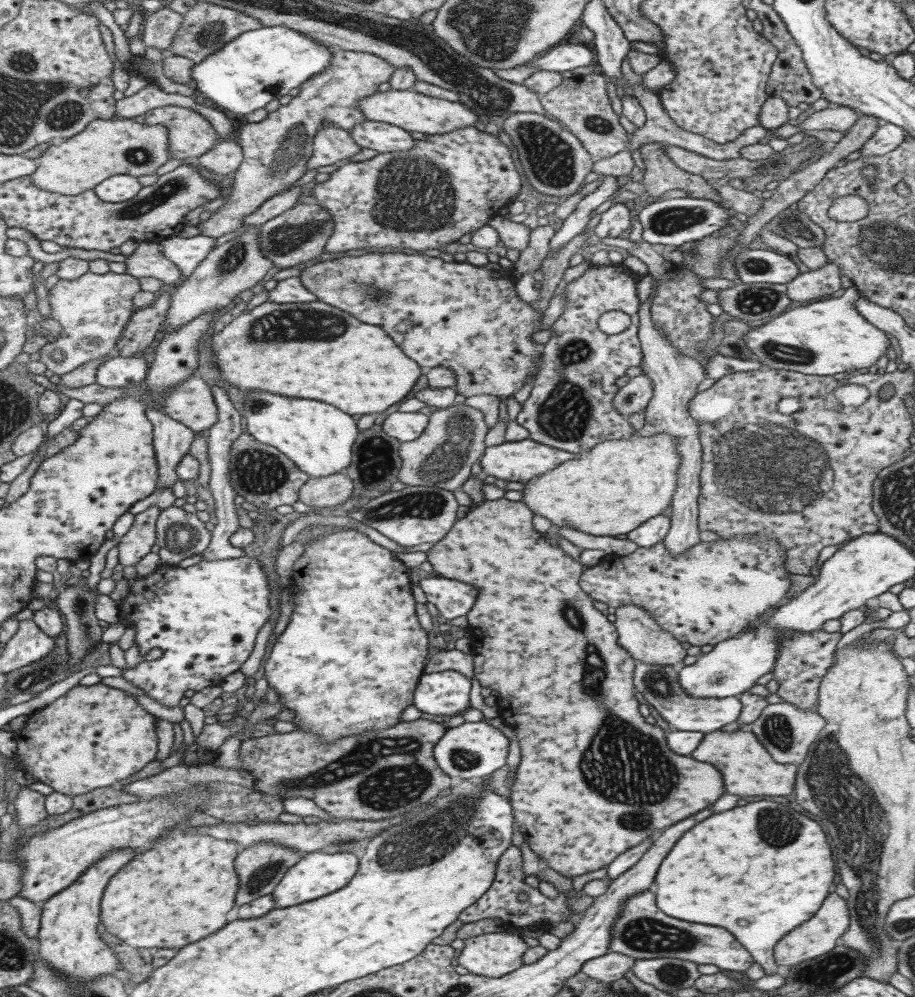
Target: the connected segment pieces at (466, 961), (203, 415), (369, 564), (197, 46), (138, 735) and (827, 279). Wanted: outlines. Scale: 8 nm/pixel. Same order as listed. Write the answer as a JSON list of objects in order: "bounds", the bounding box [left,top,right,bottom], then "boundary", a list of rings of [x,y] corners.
[{"bounds":[458,932,529,978],"boundary":[[[493,932],[470,937],[465,940],[463,949],[458,956],[458,964],[467,968],[472,975],[500,978],[509,972],[520,968],[523,954],[529,949],[521,934],[513,935],[507,932]]]},{"bounds":[161,374,218,433],"boundary":[[[199,374],[171,388],[161,400],[161,408],[195,433],[207,431],[218,420],[212,388]]]},{"bounds":[264,528,432,742],"boundary":[[[351,528],[302,543],[305,550],[294,562],[289,588],[296,608],[264,664],[268,685],[278,694],[281,706],[294,710],[291,722],[299,730],[313,732],[327,742],[392,728],[401,722],[402,711],[414,704],[414,692],[432,653],[429,634],[416,615],[411,570],[388,549]]]},{"bounds":[169,2,263,64],"boundary":[[[197,2],[186,14],[183,14],[182,24],[174,37],[169,55],[183,56],[198,64],[243,32],[262,27],[263,24],[259,20],[238,10],[217,4]]]},{"bounds":[14,683,157,797],"boundary":[[[97,683],[93,686],[82,686],[78,685],[71,690],[68,690],[64,696],[58,698],[52,704],[40,709],[29,716],[28,722],[22,729],[18,729],[15,732],[15,739],[17,742],[17,753],[14,758],[18,762],[20,769],[25,773],[30,773],[37,782],[43,782],[52,786],[54,791],[70,795],[71,797],[81,794],[86,794],[87,792],[94,791],[97,788],[110,787],[116,785],[119,780],[124,780],[132,776],[135,772],[144,768],[146,764],[152,762],[156,758],[157,752],[157,736],[156,736],[156,723],[155,716],[148,713],[138,702],[135,700],[134,696],[128,694],[122,690],[117,690],[116,688],[110,688],[103,683]]]},{"bounds":[787,261,847,302],"boundary":[[[828,261],[816,270],[800,273],[787,284],[787,295],[792,302],[822,300],[847,284],[838,264]]]}]

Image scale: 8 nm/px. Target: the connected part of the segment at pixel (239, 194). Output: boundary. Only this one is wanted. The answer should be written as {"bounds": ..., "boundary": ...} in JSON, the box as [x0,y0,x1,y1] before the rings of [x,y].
{"bounds":[200,49,395,238],"boundary":[[[333,49],[329,67],[302,84],[300,94],[294,96],[289,104],[268,114],[268,118],[262,122],[246,122],[238,140],[244,158],[233,172],[234,181],[228,202],[209,220],[200,222],[201,234],[218,238],[241,228],[244,226],[244,216],[250,216],[267,198],[290,188],[292,183],[302,178],[308,171],[314,136],[324,128],[324,124],[334,124],[336,128],[348,132],[362,122],[366,124],[368,119],[358,109],[360,100],[374,96],[380,84],[390,81],[395,69],[387,60],[369,52]]]}

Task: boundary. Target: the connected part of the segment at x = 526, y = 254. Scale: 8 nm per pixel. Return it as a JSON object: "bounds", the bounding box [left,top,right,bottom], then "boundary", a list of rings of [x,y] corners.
{"bounds":[514,226,555,275],"boundary":[[[538,226],[531,230],[529,243],[524,248],[518,260],[514,263],[514,273],[517,275],[532,275],[535,270],[541,268],[542,261],[550,250],[550,241],[555,233],[554,228],[548,226]]]}

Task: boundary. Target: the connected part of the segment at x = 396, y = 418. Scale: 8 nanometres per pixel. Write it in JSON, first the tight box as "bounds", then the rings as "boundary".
{"bounds":[383,412,429,443],"boundary":[[[400,412],[390,414],[383,422],[383,429],[388,436],[401,443],[416,440],[428,426],[429,416],[420,412]]]}

